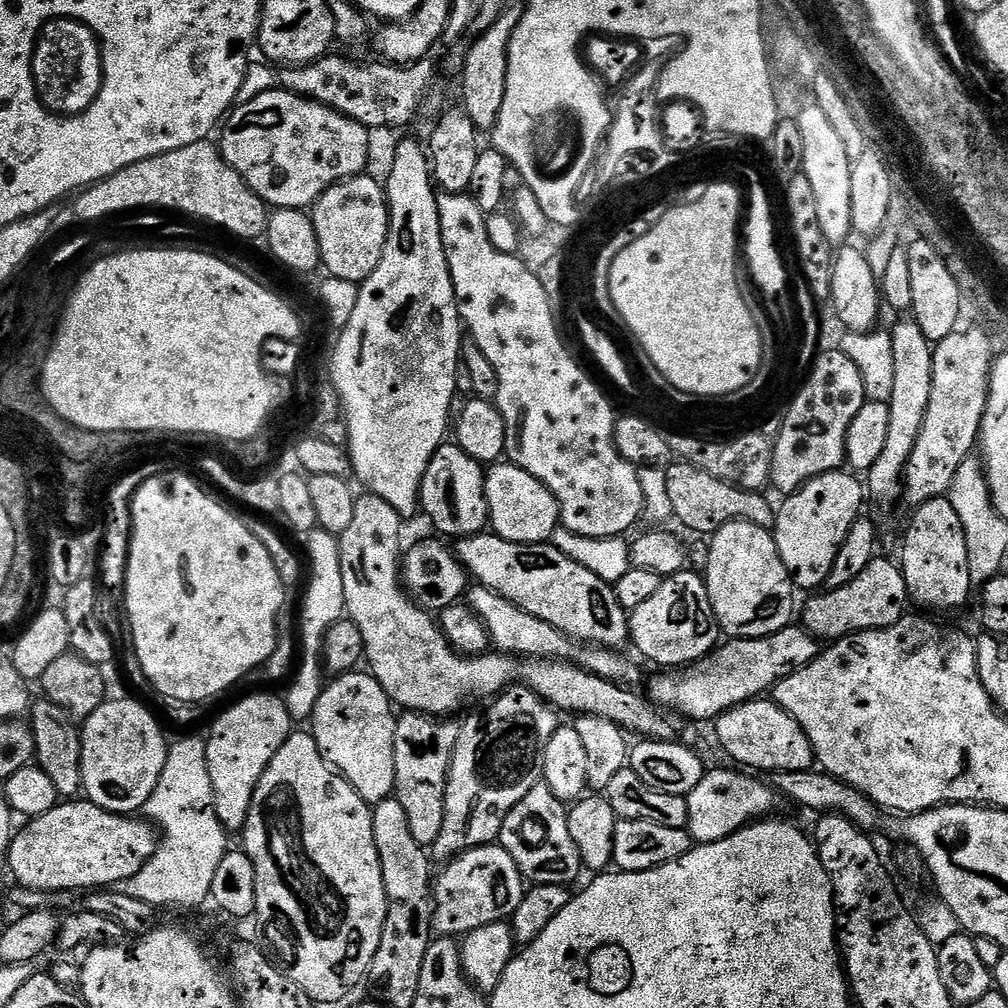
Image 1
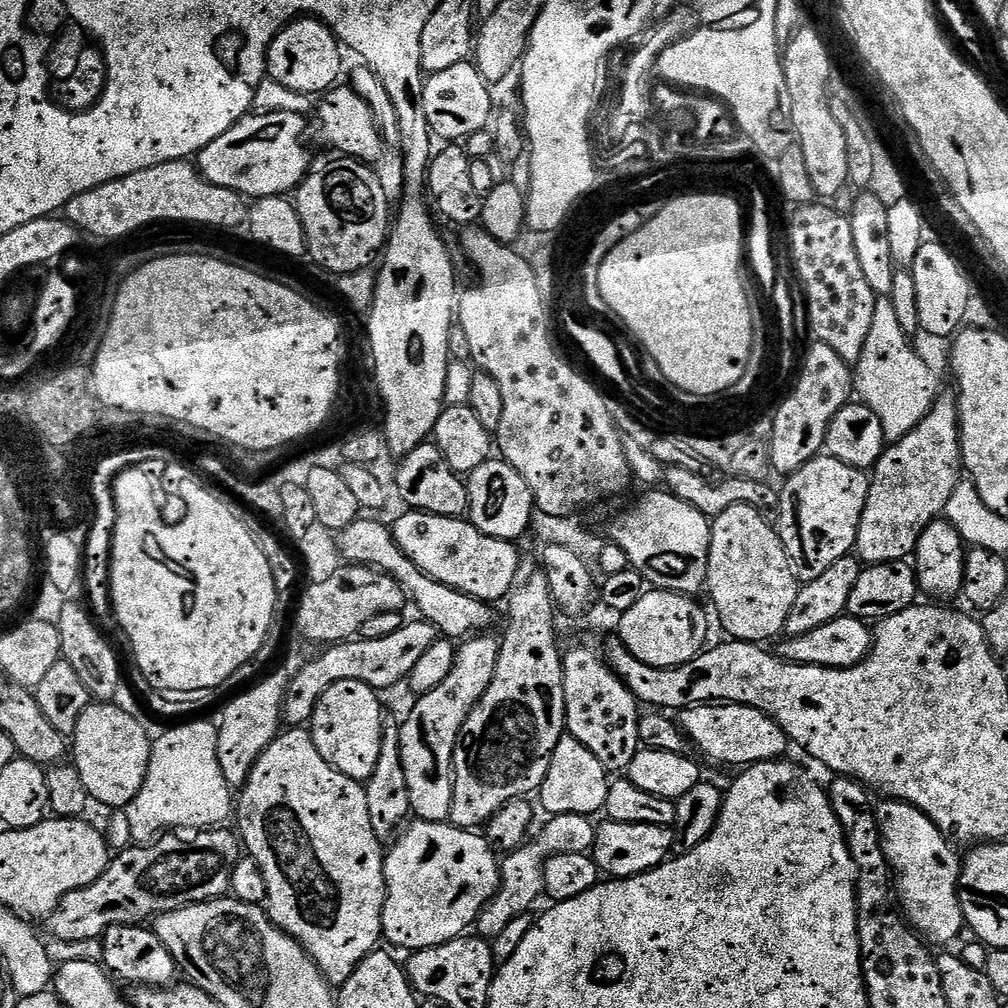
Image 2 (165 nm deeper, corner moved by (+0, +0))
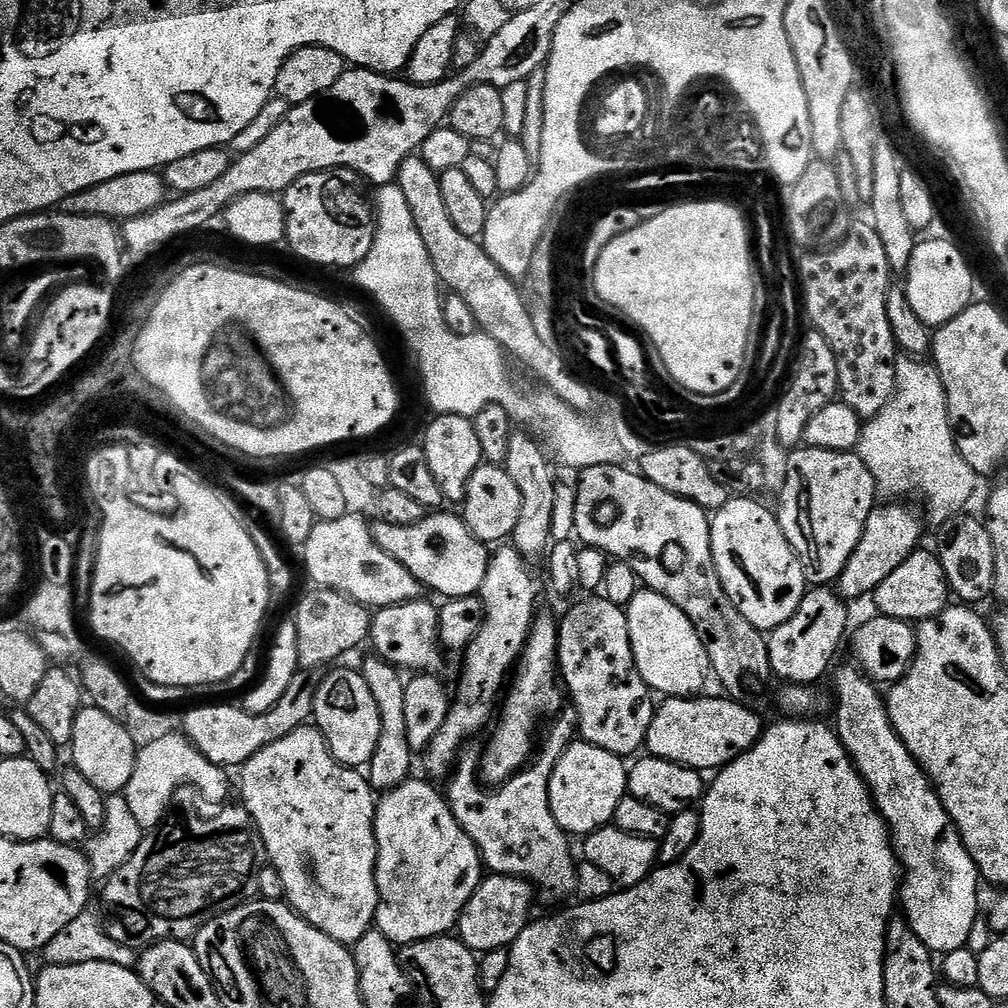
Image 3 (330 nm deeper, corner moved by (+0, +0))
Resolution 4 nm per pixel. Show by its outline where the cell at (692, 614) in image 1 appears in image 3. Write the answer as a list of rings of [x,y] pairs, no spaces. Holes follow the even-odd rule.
[[[651,590],[636,592],[626,607],[629,622],[629,640],[633,647],[638,673],[653,693],[664,698],[696,698],[705,691],[704,683],[710,680],[712,663],[708,657],[694,622],[662,594]]]

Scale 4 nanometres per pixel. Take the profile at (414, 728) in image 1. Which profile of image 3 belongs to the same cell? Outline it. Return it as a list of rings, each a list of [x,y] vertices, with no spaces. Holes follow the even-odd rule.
[[[497,548],[500,549],[491,553],[486,578],[482,578],[478,593],[484,603],[484,625],[462,653],[464,665],[460,668],[460,685],[456,692],[454,688],[454,699],[449,703],[442,728],[438,730],[438,734],[434,734],[422,756],[429,777],[447,777],[465,747],[464,739],[474,735],[488,719],[493,719],[498,701],[505,691],[506,681],[524,653],[532,621],[538,615],[536,603],[540,600],[540,580],[532,573],[532,568],[528,565],[531,563],[516,548]]]

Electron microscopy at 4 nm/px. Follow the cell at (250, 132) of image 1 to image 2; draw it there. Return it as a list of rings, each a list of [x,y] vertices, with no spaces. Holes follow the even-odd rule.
[[[249,114],[196,153],[194,163],[200,175],[214,186],[238,192],[245,198],[284,196],[299,188],[310,171],[308,152],[304,149],[304,123],[305,117],[298,114]]]

